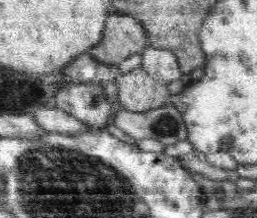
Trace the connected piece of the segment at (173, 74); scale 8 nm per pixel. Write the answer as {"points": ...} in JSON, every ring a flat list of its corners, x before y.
{"points":[[146,46,142,51,142,67,148,75,159,82,169,84,177,79,185,79,180,73,177,57,168,48]]}

